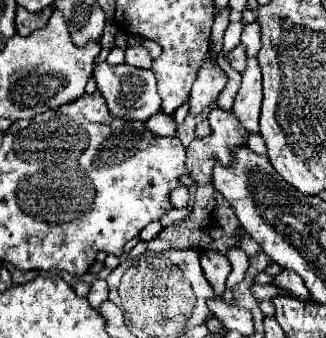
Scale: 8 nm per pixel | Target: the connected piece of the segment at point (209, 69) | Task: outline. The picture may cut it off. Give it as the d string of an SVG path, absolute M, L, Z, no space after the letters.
M210 55L202 69L198 71L198 77L192 85L190 91L190 113L200 113L202 109L210 107L216 97L220 95L220 91L226 87L228 83L228 73L216 63L214 55Z

